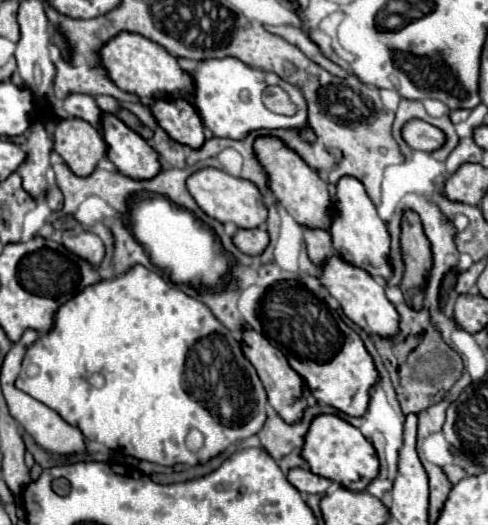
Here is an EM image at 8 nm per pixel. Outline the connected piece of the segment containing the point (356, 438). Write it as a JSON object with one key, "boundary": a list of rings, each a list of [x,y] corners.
{"boundary":[[[318,414],[312,418],[306,442],[302,444],[302,458],[314,474],[340,482],[348,490],[364,490],[378,474],[378,456],[374,446],[358,428],[344,422],[336,414]]]}

